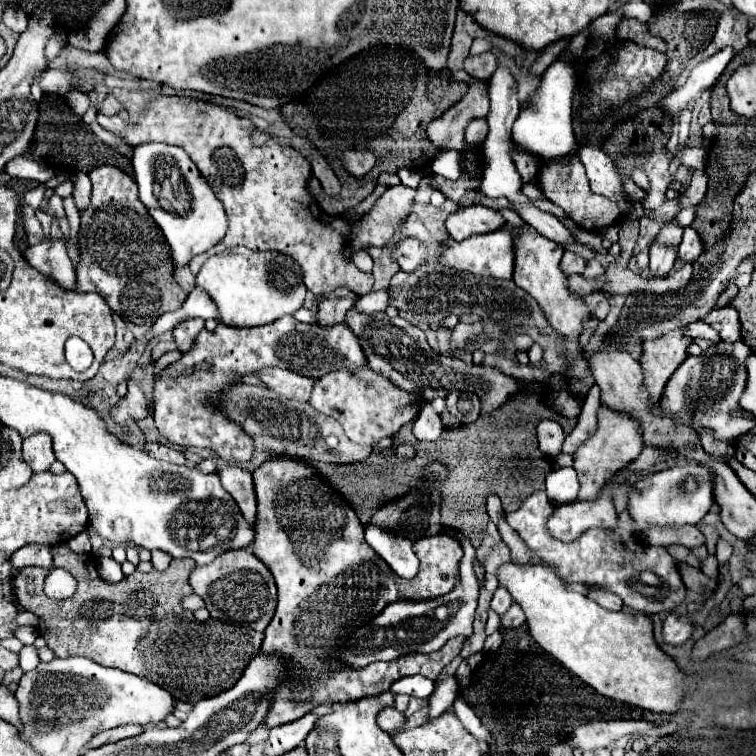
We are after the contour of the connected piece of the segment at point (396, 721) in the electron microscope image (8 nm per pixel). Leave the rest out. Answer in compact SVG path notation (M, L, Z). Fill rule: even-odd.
M383 708L383 710L377 714L377 724L379 724L379 728L381 728L383 732L387 732L387 734L401 730L403 722L405 722L403 714L397 712L395 708Z

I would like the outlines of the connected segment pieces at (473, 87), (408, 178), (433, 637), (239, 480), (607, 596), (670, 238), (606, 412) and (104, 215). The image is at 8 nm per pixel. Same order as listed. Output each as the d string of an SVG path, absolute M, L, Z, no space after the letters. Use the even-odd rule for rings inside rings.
M475 80L469 84L469 94L457 104L451 106L443 118L437 118L427 126L427 136L433 144L443 150L463 150L465 128L475 118L487 118L489 114L489 96L487 82Z
M399 170L397 176L401 178L401 184L405 184L405 186L409 186L409 188L417 188L419 182L421 182L421 178L423 178L423 174L413 172L413 170Z
M469 538L461 540L463 546L463 560L459 564L461 568L461 582L455 586L445 596L439 596L435 600L421 600L421 602L393 602L389 604L377 618L373 618L367 626L357 630L353 638L345 644L345 650L341 652L343 660L349 666L367 666L369 662L379 662L379 660L393 660L397 656L409 654L409 652L435 652L439 650L449 638L455 638L459 634L471 636L473 634L473 616L477 608L477 598L479 598L479 584L473 572L473 558L475 558L475 548L471 546ZM425 618L427 626L415 630L415 620Z
M227 464L225 468L215 472L223 484L223 488L233 496L233 500L237 502L237 506L241 508L241 512L245 514L247 522L253 526L255 522L255 512L257 512L257 500L255 500L255 490L253 490L253 478L251 472L235 466L235 464Z
M589 590L589 598L593 598L597 604L601 604L603 608L607 608L607 610L621 610L621 606L623 606L623 602L621 602L621 598L617 598L615 594L611 594L611 592L597 592L597 590Z
M669 220L669 222L663 222L661 224L661 230L659 230L659 240L665 244L669 244L669 242L681 242L681 236L683 236L683 228L675 222L675 220Z
M605 404L599 406L597 410L597 428L595 432L589 434L589 438L577 448L575 456L575 464L573 468L579 474L579 482L581 482L581 490L579 490L579 500L587 500L587 498L595 498L597 492L603 488L603 484L607 480L613 478L613 474L617 470L621 470L621 466L629 464L631 460L635 460L643 448L643 434L641 434L641 426L639 422L625 414L625 412L615 412L611 408L607 408Z
M99 166L91 174L93 194L85 210L81 210L81 228L79 228L79 262L77 262L77 284L81 292L97 292L103 296L107 306L133 324L153 324L161 314L177 310L187 298L173 280L171 250L145 210L143 202L137 198L137 184L131 176L121 172L115 166Z

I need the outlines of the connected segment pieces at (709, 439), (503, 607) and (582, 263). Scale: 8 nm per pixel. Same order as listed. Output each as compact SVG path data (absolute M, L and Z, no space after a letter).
M701 432L701 442L703 442L703 448L713 456L727 456L727 454L735 452L733 442L717 442L717 440L713 440L713 436L709 432Z
M497 588L495 596L493 596L493 600L491 600L491 608L493 608L499 616L503 616L511 604L513 604L513 598L509 596L509 592L507 592L505 588Z
M565 250L561 260L561 270L565 270L565 274L583 274L585 266L587 266L587 260L581 254Z

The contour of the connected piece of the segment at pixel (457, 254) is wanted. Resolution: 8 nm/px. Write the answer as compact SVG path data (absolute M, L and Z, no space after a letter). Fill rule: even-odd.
M497 230L491 234L467 238L463 242L455 242L453 238L447 238L443 242L441 260L447 266L453 266L457 270L465 270L477 276L493 276L493 278L509 280L513 276L513 266L515 266L515 240L517 238L519 234L515 230Z

